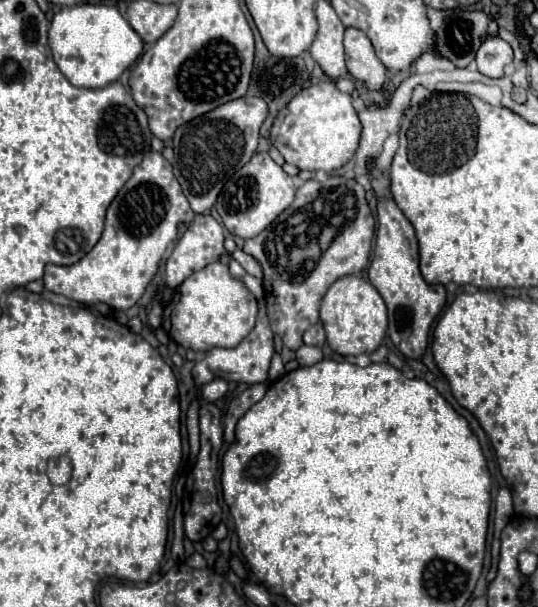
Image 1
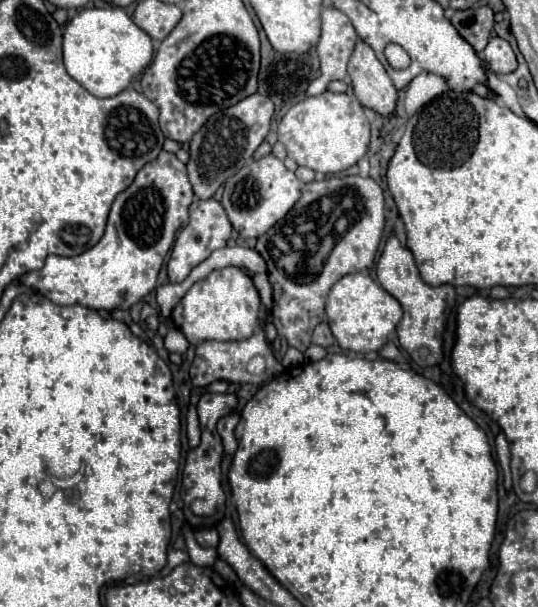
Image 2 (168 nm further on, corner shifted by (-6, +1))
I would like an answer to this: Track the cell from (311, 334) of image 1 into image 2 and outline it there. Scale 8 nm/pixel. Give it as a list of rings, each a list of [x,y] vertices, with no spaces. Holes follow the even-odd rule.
[[[319,323],[319,325],[315,327],[315,331],[313,331],[313,343],[315,343],[315,345],[321,345],[321,347],[333,345],[333,335],[331,335],[327,323]]]

